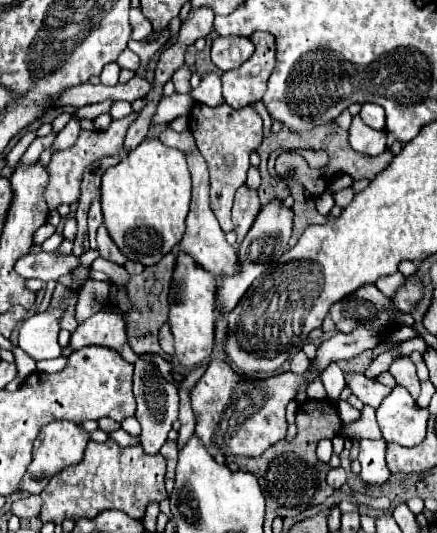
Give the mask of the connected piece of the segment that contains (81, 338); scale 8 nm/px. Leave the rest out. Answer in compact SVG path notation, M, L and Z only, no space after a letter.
M96 312L72 332L70 346L74 350L82 346L90 346L90 344L114 348L122 354L124 360L132 364L140 360L140 354L136 354L126 340L126 326L122 322L120 312Z

